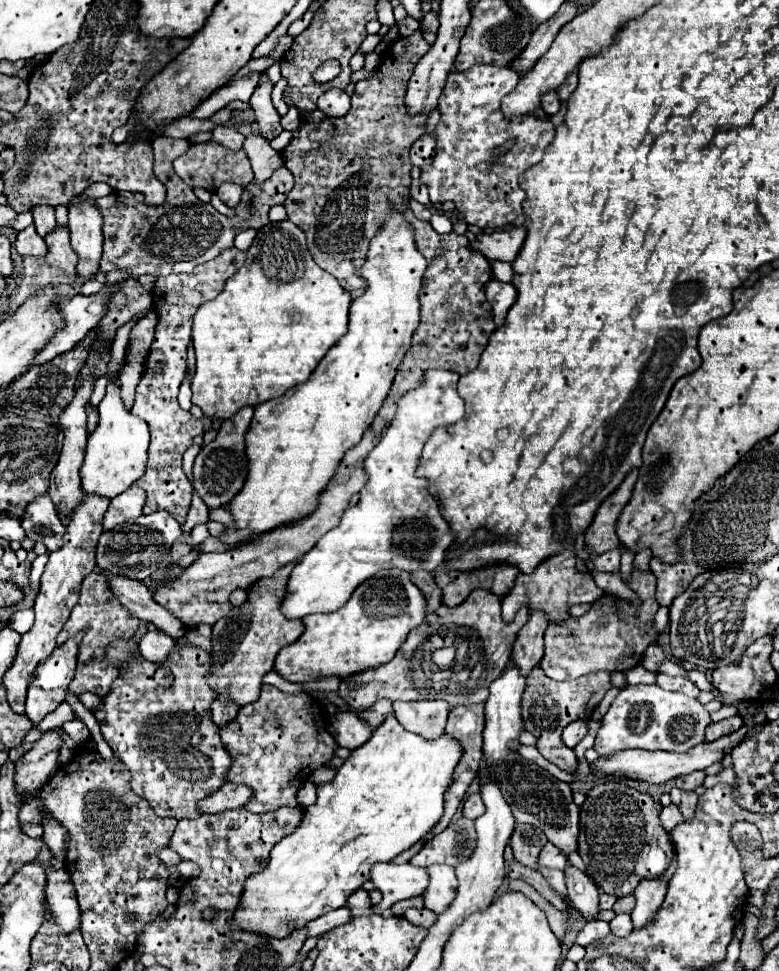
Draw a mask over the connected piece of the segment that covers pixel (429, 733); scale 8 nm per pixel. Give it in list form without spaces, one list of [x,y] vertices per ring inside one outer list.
[[[443,699],[433,701],[395,701],[397,721],[425,739],[437,739],[445,731],[449,705]]]

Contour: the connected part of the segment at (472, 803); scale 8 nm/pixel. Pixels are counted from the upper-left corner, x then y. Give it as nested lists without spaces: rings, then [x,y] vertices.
[[[473,793],[473,795],[469,795],[465,799],[465,803],[463,803],[463,817],[477,819],[479,815],[483,815],[483,811],[485,811],[485,805],[483,805],[479,793]]]

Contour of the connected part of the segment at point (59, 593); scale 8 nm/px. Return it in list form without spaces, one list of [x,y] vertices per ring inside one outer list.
[[[85,493],[83,501],[75,507],[75,511],[69,517],[69,525],[63,535],[63,547],[59,551],[49,553],[49,561],[47,561],[43,577],[41,577],[41,591],[33,605],[35,623],[33,623],[31,631],[27,631],[23,635],[19,653],[17,653],[11,669],[3,677],[3,685],[7,687],[7,701],[15,713],[25,713],[25,695],[27,695],[31,675],[35,673],[37,663],[47,659],[51,655],[51,651],[57,647],[55,639],[79,599],[81,581],[95,569],[95,543],[99,541],[99,535],[103,533],[103,515],[105,515],[107,507],[109,507],[107,497]]]

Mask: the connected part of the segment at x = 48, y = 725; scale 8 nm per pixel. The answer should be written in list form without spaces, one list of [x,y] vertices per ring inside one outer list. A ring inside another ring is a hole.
[[[63,703],[63,705],[59,705],[53,713],[49,713],[49,715],[37,725],[37,729],[39,729],[39,731],[49,731],[49,729],[61,727],[65,721],[71,721],[71,719],[75,719],[75,713],[73,713],[73,709],[71,709],[67,703]]]

